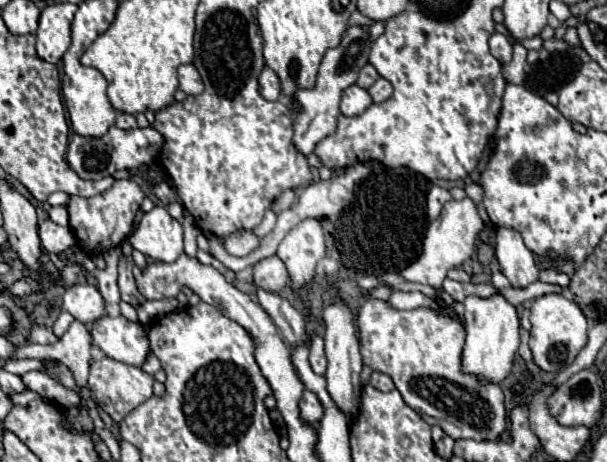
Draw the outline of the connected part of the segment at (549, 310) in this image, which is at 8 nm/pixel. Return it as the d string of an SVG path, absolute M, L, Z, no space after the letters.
M550 293L534 299L530 311L532 311L530 313L532 329L530 329L528 345L532 349L534 363L542 371L556 375L558 371L568 367L576 359L578 351L586 345L586 319L574 301L560 293Z

